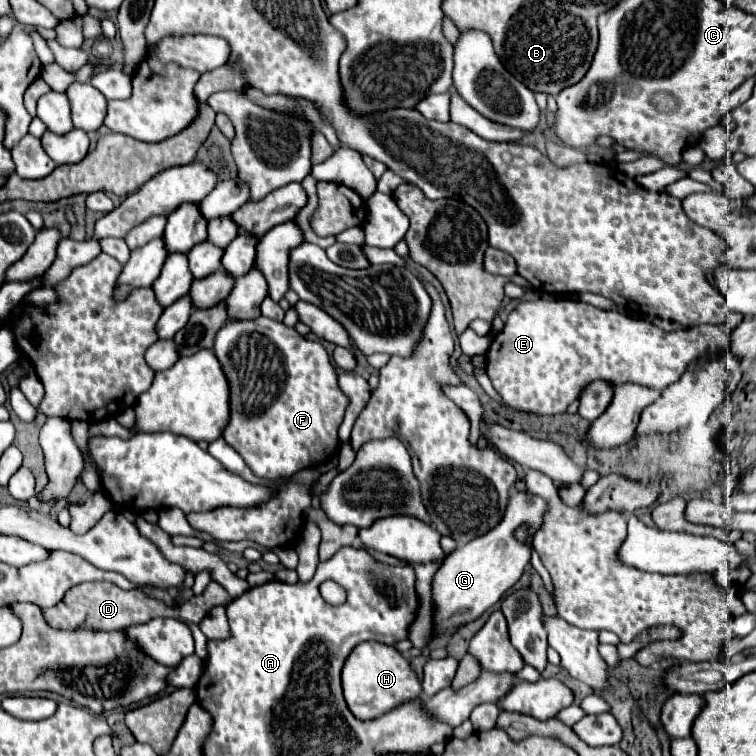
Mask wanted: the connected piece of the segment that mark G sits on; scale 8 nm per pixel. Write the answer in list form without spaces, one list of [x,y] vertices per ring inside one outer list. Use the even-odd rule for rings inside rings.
[[[527,490],[515,492],[509,498],[503,520],[493,530],[489,530],[489,534],[473,538],[473,542],[467,542],[465,546],[449,554],[449,558],[445,560],[445,564],[435,574],[433,580],[433,598],[437,606],[435,620],[439,624],[437,636],[453,634],[459,628],[459,624],[467,624],[479,618],[487,608],[499,602],[503,594],[521,578],[531,560],[533,534],[543,526],[547,510],[549,506],[545,498],[531,494]],[[521,526],[527,528],[525,542],[515,538],[515,530]]]

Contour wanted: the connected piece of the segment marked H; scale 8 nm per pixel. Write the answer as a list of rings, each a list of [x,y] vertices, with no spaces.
[[[363,642],[353,648],[343,666],[343,694],[349,710],[361,720],[373,720],[405,700],[421,696],[421,682],[409,660],[395,648],[381,642]]]

